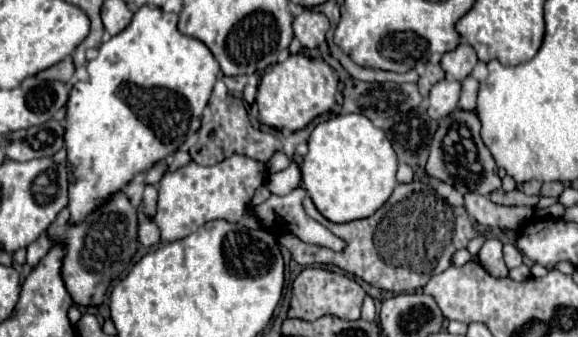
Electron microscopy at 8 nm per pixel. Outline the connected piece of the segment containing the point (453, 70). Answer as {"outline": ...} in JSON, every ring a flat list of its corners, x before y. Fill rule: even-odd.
{"outline":[[460,43,454,51,448,51,442,55,444,73,456,81,466,79,476,63,478,63,476,53,468,43]]}

